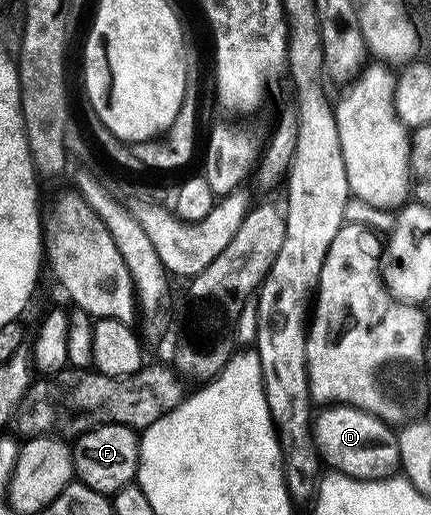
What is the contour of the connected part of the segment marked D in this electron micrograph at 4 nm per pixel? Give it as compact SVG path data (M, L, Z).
M331 405L314 416L313 434L319 458L332 463L334 470L350 479L386 481L400 470L399 441L396 432L375 415L359 407Z

